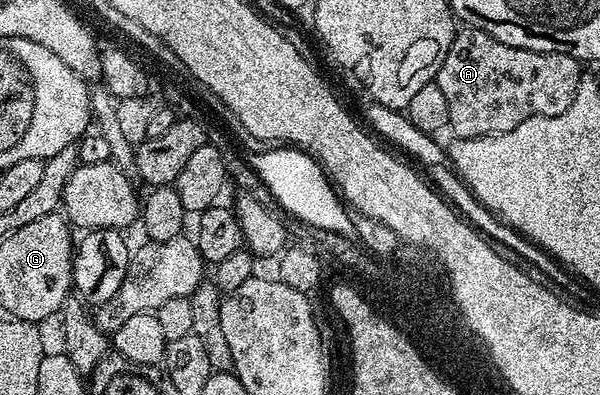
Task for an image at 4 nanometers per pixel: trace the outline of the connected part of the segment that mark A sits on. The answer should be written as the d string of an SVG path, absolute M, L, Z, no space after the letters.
M463 27L456 32L453 43L449 43L449 51L437 71L434 83L441 87L449 107L447 129L455 132L454 136L459 139L477 139L513 131L513 127L521 127L525 119L552 117L561 115L561 111L569 111L569 103L573 103L584 75L584 66L569 55L509 47L509 43L501 43L501 39L493 39L493 35L485 31Z

